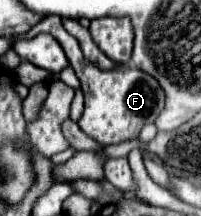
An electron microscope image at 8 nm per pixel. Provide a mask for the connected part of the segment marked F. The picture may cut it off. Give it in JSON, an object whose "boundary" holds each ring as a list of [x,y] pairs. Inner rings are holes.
{"boundary":[[[46,16],[42,18],[34,28],[30,28],[22,38],[32,38],[38,34],[52,34],[58,44],[64,48],[70,66],[76,70],[76,76],[80,80],[80,88],[84,92],[84,112],[78,120],[78,126],[90,136],[94,138],[98,144],[102,146],[110,146],[110,144],[120,144],[132,138],[138,138],[140,130],[144,124],[150,124],[158,118],[158,114],[164,108],[164,90],[160,88],[160,84],[146,72],[136,70],[136,68],[116,68],[116,70],[100,70],[96,68],[92,62],[88,62],[76,42],[76,38],[72,38],[64,26],[62,26],[62,18],[60,16]]]}

